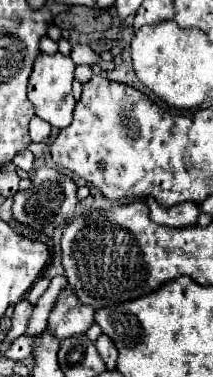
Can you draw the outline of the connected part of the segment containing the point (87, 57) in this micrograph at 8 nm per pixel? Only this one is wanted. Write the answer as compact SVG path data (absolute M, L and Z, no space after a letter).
M79 43L71 49L71 59L77 65L99 65L101 63L101 57L89 45L83 45L83 43Z

